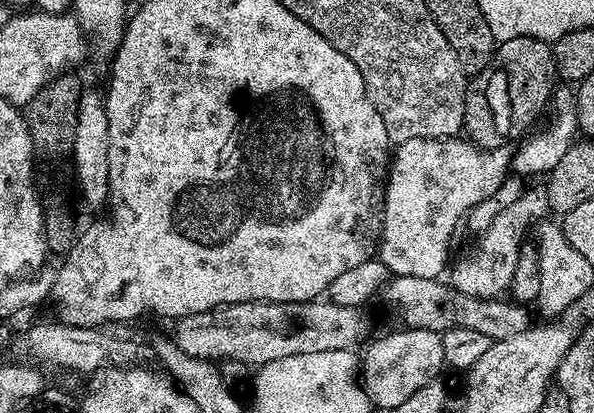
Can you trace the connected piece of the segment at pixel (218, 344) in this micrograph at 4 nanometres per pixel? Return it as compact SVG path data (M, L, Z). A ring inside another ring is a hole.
M328 298L304 300L280 304L279 302L263 302L252 300L242 304L223 304L220 308L212 308L210 312L200 312L190 316L182 316L176 321L177 329L171 333L172 339L191 358L220 362L234 360L248 366L270 364L279 358L291 358L291 354L323 354L323 350L353 350L366 343L365 335L369 332L369 316L361 308L339 306Z

